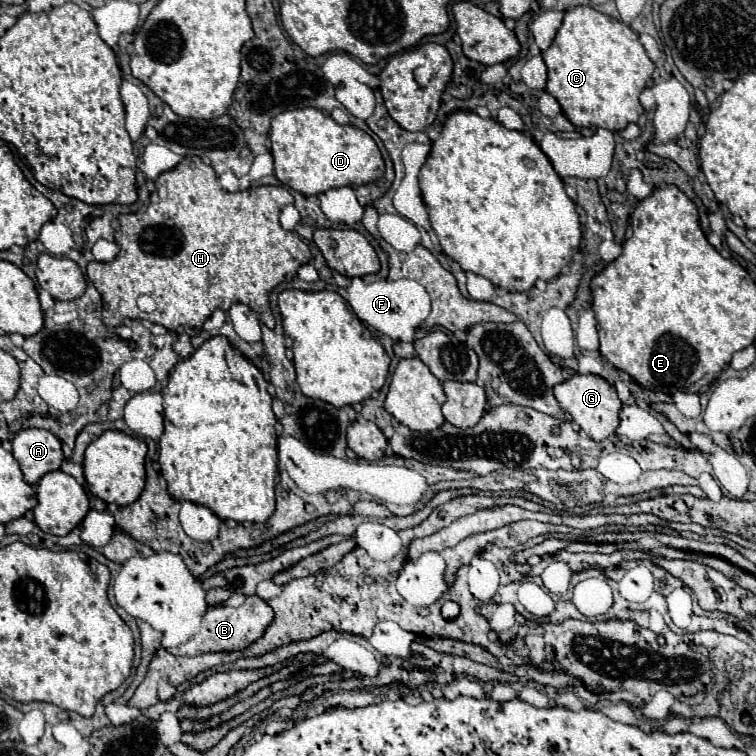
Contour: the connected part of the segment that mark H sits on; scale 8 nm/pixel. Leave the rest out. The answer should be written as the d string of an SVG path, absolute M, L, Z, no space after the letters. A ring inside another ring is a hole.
M184 157L184 161L174 169L162 173L156 181L156 191L144 213L120 215L120 241L116 233L116 243L120 247L118 257L112 263L88 263L88 279L94 283L102 295L102 321L108 327L120 325L124 319L148 319L150 323L164 325L168 331L184 333L194 337L202 331L204 321L216 311L228 311L232 303L244 303L254 309L266 327L274 327L274 317L270 313L268 295L270 291L287 279L288 273L296 274L300 265L310 263L312 255L308 245L298 237L298 233L284 231L280 227L278 215L284 205L294 199L288 189L262 185L246 191L228 193L218 185L216 173L202 159ZM150 296L149 312L140 311L136 299Z

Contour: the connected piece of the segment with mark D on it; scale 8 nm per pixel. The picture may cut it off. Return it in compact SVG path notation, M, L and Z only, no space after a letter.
M306 107L278 113L270 129L274 175L302 195L318 195L334 187L358 187L384 175L384 159L376 141L362 129L338 125L320 109Z

